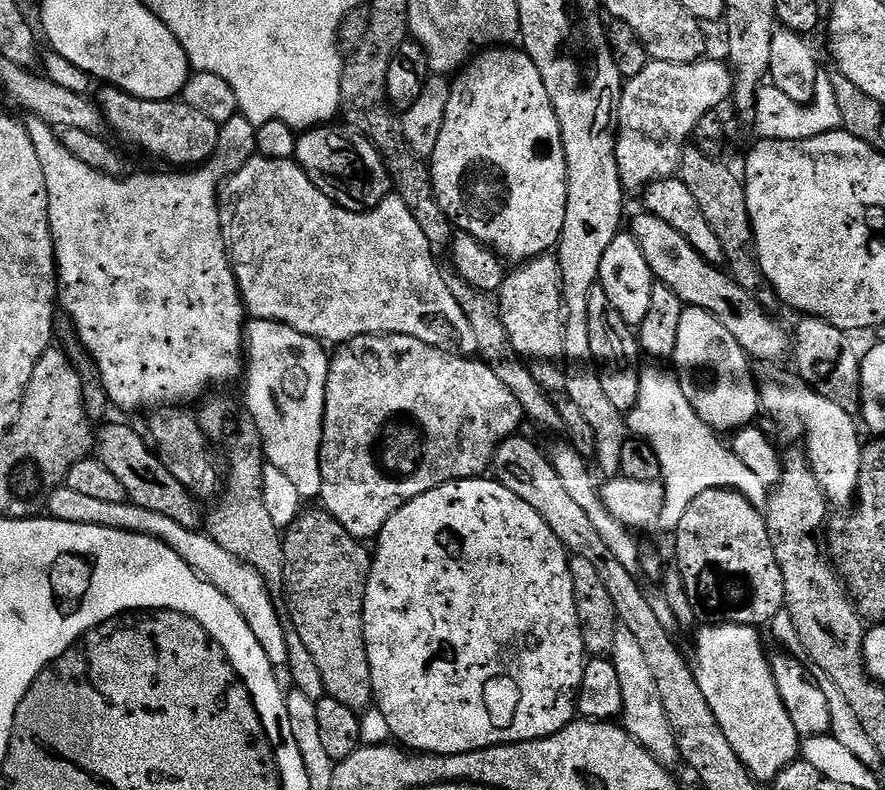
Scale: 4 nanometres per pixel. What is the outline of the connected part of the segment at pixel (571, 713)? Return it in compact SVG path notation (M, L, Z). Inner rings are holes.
M495 478L455 480L449 484L438 486L410 502L406 502L406 506L398 509L386 522L386 526L382 526L374 547L376 547L376 552L374 548L374 555L371 557L372 569L368 575L366 602L364 603L364 641L366 642L366 654L370 662L374 706L382 714L382 718L386 718L389 737L397 745L414 752L427 752L430 756L453 756L454 754L466 754L474 750L498 746L499 744L517 744L523 740L541 740L547 736L558 734L558 730L562 730L566 725L577 719L576 695L582 682L586 653L582 642L582 630L578 622L578 610L574 602L574 582L570 578L570 566L568 565L570 553L567 548L562 546L562 542L558 542L554 530L550 530L550 526L546 526L546 522L542 522L542 514L538 514L538 510L534 510L528 503L522 502L522 498L518 498L518 494L506 490L506 486L499 484Z

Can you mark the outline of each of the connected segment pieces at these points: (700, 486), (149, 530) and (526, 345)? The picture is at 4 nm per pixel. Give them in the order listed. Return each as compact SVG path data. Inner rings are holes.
M645 367L640 373L638 402L631 412L627 413L628 431L633 437L648 443L658 454L660 474L664 485L664 509L660 515L659 527L674 530L682 522L682 514L706 490L732 488L740 492L749 502L761 510L767 509L770 486L758 482L750 466L742 463L742 458L733 454L731 447L724 444L716 429L711 428L690 406L690 398L682 390L679 379L671 371L663 372L663 367Z
M66 486L54 489L48 496L46 512L51 519L58 522L74 522L74 526L106 526L112 530L122 530L123 532L137 532L139 536L149 536L155 540L161 540L182 562L186 562L199 576L206 582L210 582L230 602L234 602L238 614L246 618L246 626L250 626L250 631L254 633L254 638L258 638L258 646L266 653L266 658L270 658L272 667L277 670L287 669L288 647L286 646L286 634L289 629L282 619L282 612L276 609L273 593L268 591L266 582L246 562L234 558L228 550L222 550L214 538L208 536L207 531L197 530L181 526L179 522L174 522L166 518L163 514L157 514L155 510L146 510L146 506L138 506L128 500L122 502L102 502L102 498L90 498L90 494L82 494L75 490L70 490Z
M545 254L521 263L505 275L498 293L502 314L502 326L514 342L514 350L525 361L537 360L531 365L534 378L549 394L560 394L566 388L566 372L552 364L564 360L564 295L562 294L562 270L555 255ZM560 392L560 393L556 393Z

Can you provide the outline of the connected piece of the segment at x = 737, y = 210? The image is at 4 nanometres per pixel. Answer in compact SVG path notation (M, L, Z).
M695 146L685 148L678 179L690 189L690 194L694 194L699 208L702 209L702 214L706 217L706 222L710 222L714 235L718 237L718 242L722 242L728 275L734 278L734 282L738 282L738 286L753 293L756 301L763 308L775 309L778 304L776 291L768 285L768 280L762 272L762 266L756 260L744 181L737 173L735 176L722 161L716 159L720 158L702 151L701 148Z

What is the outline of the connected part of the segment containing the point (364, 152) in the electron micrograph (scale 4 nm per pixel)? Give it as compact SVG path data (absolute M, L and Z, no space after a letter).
M340 122L301 131L296 138L294 159L326 198L351 212L370 212L393 191L392 179L375 146Z

